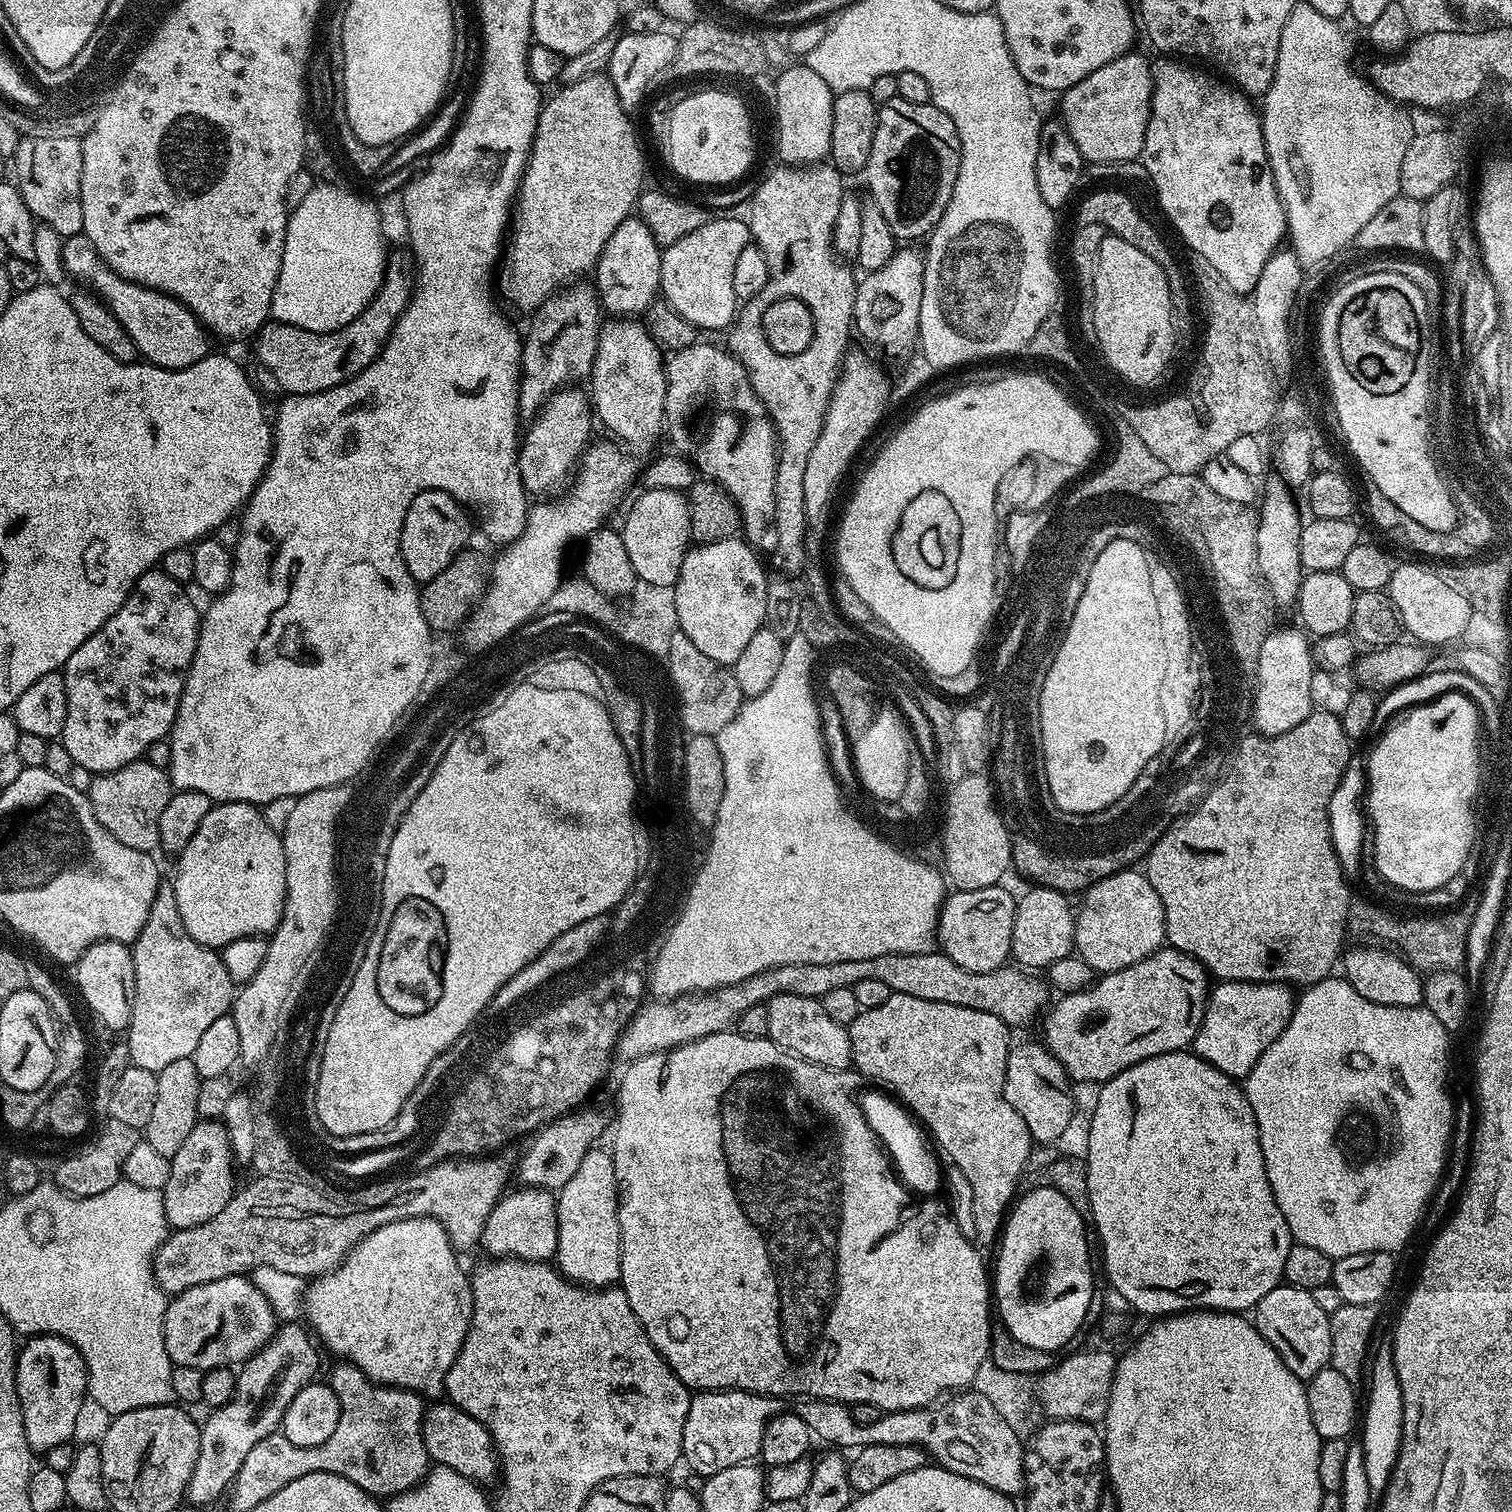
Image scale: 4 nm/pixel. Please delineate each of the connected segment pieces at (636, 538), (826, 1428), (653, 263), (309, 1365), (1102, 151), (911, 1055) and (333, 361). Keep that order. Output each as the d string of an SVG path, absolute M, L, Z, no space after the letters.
M647 488L641 493L624 516L622 535L626 542L626 554L630 554L637 581L675 589L676 579L692 540L688 497L678 490Z
M975 1390L961 1391L927 1408L886 1412L880 1415L878 1422L869 1424L854 1422L851 1407L836 1400L800 1398L795 1401L794 1411L810 1426L813 1437L820 1439L821 1436L828 1443L825 1445L833 1449L859 1450L871 1444L918 1446L925 1449L939 1467L974 1478L974 1482L982 1482L982 1486L990 1486L990 1490L998 1490L1003 1496L1016 1498L1024 1492L1025 1441L1022 1436L1020 1440L1020 1432L994 1410L993 1403Z
M629 218L614 230L610 242L600 255L600 261L594 269L594 287L605 313L616 318L636 318L647 313L653 300L660 292L661 245L657 244L654 234L638 218Z
M288 1324L277 1327L272 1333L272 1339L255 1352L250 1359L244 1361L239 1369L236 1378L236 1389L230 1398L230 1402L221 1408L213 1408L207 1414L208 1421L200 1424L200 1445L198 1446L198 1462L194 1462L194 1474L190 1474L188 1491L186 1493L187 1503L192 1504L212 1504L216 1499L223 1497L229 1491L232 1479L242 1462L246 1460L246 1454L262 1442L262 1438L273 1435L283 1425L286 1406L294 1402L294 1394L302 1390L305 1386L313 1383L317 1379L316 1367L320 1360L316 1357L316 1348L312 1345L312 1340L296 1324Z
M1133 50L1106 66L1098 66L1094 74L1073 82L1059 97L1059 119L1068 127L1074 146L1078 146L1089 165L1124 164L1141 159L1152 109L1153 65L1138 52Z
M893 992L882 1006L861 1010L858 1018L847 1025L847 1030L855 1071L861 1077L877 1080L881 1089L891 1093L925 1129L932 1131L935 1147L940 1147L952 1159L951 1167L960 1170L970 1182L975 1243L995 1245L1017 1195L1016 1183L1034 1149L1026 1122L1022 1122L1018 1110L1004 1097L1009 1025L1004 1024L1002 1018L994 1018L994 1014L986 1014L986 1010L950 1006L950 1002L926 1002L926 998L910 998L910 994Z
M389 251L380 289L352 324L337 332L311 332L293 324L269 322L255 333L256 356L272 371L273 378L280 383L281 393L305 396L330 390L376 361L398 318L408 309L415 286L416 266L411 251Z

